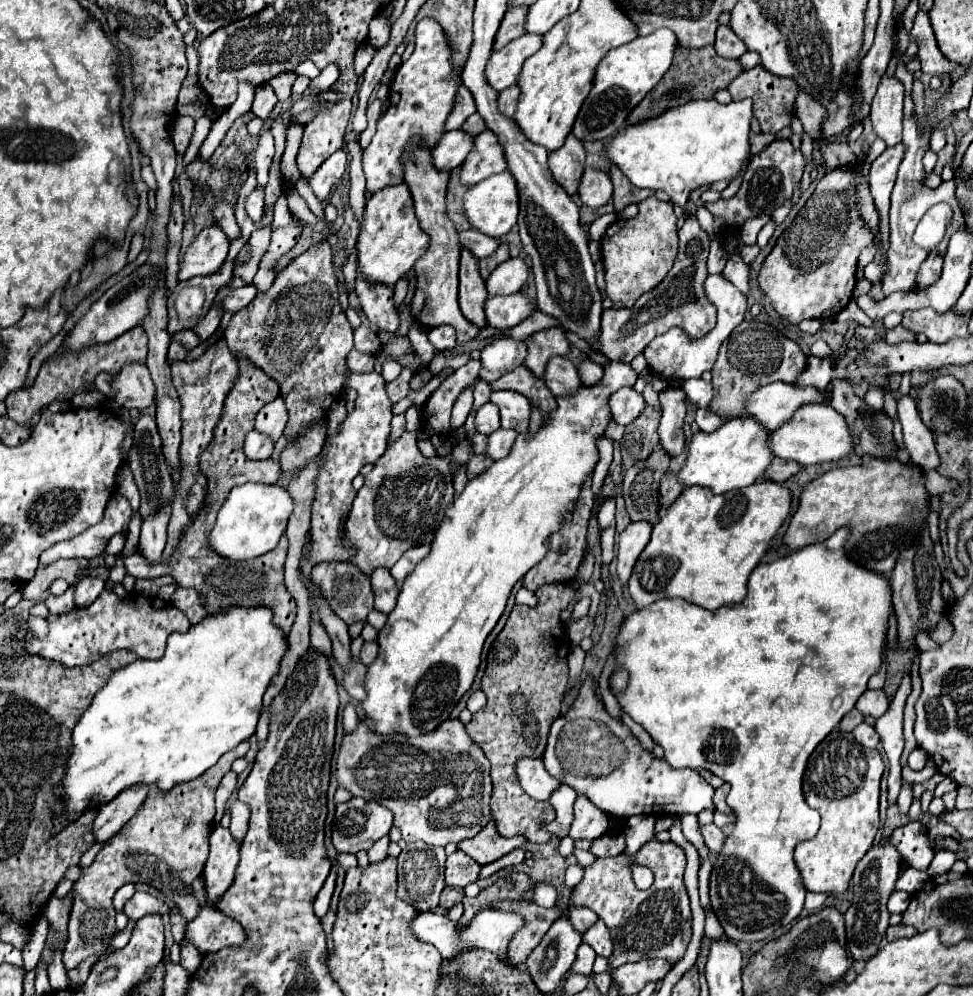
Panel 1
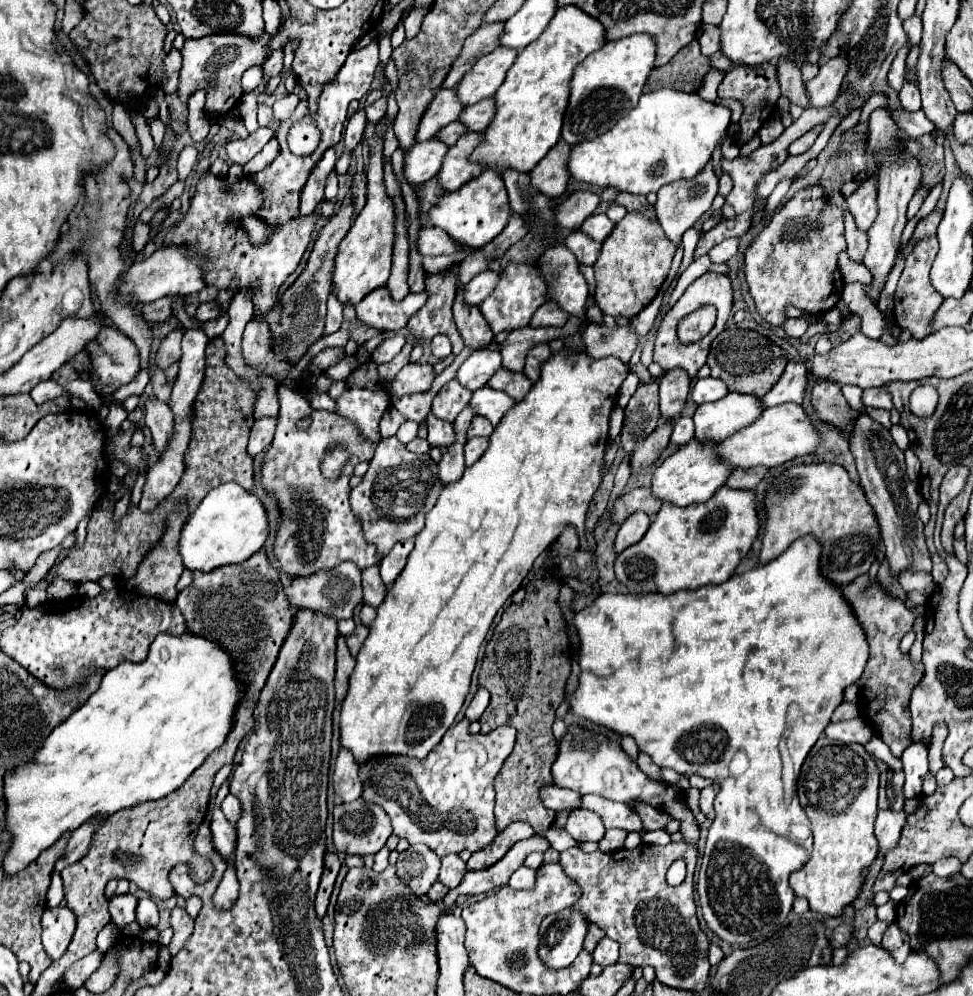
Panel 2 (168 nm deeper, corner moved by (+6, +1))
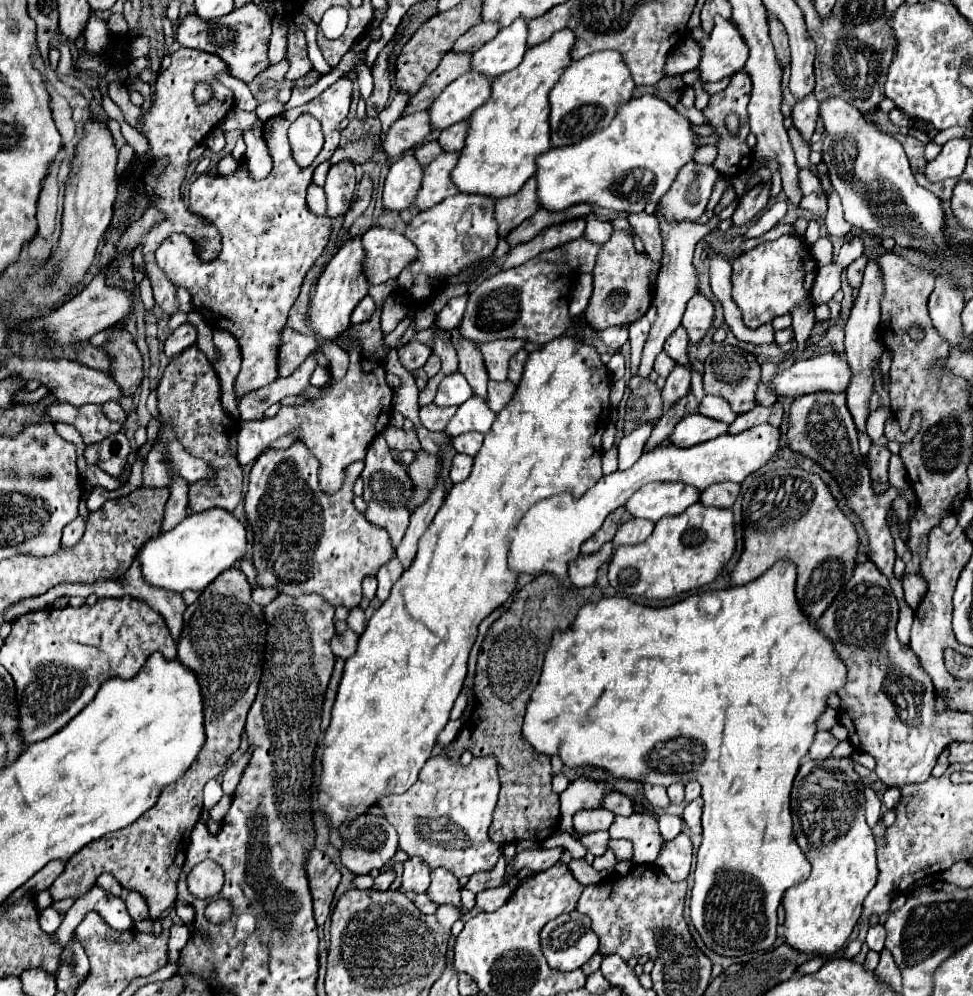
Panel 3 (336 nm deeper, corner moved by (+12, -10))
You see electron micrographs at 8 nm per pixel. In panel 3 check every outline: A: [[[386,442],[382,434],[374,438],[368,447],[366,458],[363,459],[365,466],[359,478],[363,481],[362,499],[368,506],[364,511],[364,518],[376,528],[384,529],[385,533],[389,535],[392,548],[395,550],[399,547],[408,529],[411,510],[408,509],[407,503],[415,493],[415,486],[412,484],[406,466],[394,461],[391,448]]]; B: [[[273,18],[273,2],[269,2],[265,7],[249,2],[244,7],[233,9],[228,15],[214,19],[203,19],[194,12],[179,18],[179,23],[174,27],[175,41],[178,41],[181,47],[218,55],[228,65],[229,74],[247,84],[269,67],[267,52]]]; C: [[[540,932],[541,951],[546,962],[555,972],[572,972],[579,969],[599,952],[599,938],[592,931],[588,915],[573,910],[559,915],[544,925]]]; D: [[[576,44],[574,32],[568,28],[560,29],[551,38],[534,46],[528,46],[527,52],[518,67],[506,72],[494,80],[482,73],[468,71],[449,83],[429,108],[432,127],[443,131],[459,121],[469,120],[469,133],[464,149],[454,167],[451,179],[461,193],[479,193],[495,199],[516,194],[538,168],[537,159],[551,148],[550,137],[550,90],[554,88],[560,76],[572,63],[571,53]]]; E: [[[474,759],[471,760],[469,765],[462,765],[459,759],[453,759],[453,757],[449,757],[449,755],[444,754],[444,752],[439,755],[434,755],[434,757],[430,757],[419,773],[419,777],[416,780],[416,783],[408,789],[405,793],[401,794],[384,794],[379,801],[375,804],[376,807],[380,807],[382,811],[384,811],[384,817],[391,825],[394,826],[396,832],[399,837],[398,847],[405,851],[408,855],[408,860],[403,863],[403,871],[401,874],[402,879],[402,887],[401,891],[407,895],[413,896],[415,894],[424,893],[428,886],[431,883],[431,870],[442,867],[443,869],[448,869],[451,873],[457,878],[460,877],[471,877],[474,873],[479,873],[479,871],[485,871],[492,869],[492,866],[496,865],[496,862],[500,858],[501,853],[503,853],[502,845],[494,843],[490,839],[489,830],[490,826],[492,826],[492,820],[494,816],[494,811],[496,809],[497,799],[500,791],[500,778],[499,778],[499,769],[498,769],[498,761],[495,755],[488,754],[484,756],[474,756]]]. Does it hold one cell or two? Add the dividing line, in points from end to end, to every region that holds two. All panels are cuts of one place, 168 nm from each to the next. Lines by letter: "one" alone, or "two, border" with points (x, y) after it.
A: one
B: one
C: one
D: two, border (493, 80), (491, 82), (489, 99), (469, 119)
E: two, border (409, 858), (417, 856), (430, 870)

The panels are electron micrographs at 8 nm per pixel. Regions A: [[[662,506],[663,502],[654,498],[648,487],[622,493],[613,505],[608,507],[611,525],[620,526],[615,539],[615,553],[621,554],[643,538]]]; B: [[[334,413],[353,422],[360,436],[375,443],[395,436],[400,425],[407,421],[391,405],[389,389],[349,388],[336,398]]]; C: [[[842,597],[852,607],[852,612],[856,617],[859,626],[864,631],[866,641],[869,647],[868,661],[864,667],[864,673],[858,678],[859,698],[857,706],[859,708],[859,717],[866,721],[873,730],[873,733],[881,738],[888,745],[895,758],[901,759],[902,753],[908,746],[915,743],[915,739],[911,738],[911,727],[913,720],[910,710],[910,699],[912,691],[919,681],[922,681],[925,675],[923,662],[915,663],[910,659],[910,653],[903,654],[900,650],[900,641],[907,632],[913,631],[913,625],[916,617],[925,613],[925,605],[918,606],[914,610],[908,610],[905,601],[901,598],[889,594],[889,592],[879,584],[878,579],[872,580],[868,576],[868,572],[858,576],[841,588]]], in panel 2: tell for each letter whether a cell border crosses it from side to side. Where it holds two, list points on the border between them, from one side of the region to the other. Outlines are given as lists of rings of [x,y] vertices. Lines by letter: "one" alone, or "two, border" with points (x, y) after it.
A: two, border (652, 519), (644, 511), (638, 510), (626, 517), (620, 525)
B: two, border (391, 406), (384, 412), (377, 424), (381, 437)
C: one

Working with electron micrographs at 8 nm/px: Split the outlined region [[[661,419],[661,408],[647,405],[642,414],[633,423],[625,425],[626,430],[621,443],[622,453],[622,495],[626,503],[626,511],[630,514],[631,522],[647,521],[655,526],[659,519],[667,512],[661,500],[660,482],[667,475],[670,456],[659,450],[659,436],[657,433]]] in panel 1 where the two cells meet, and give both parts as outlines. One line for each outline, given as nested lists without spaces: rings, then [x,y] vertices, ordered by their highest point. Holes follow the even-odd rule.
[[[647,405],[642,414],[633,423],[625,425],[626,430],[621,443],[622,474],[648,459],[654,450],[659,448],[659,436],[657,433],[661,419],[661,408]]]
[[[657,449],[624,474],[622,495],[631,522],[647,521],[655,526],[667,512],[659,489],[662,478],[669,471],[670,459],[665,451]]]

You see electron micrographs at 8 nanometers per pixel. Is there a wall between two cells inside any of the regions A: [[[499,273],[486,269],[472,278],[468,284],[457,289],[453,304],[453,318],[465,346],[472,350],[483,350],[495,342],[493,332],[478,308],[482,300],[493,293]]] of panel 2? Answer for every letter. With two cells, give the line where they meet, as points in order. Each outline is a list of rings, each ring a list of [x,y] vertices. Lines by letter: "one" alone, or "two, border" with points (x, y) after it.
A: two, border (460, 287), (462, 290), (462, 301), (465, 304), (477, 306)

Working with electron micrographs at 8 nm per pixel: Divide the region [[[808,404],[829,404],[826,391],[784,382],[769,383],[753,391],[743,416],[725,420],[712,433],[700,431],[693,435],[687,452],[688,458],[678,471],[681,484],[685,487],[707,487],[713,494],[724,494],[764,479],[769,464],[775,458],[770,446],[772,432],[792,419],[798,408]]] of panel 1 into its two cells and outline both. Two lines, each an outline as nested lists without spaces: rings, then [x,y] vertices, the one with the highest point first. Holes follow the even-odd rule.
[[[774,382],[753,391],[747,400],[745,413],[761,423],[769,432],[788,422],[798,408],[808,404],[829,404],[826,391],[813,386]]]
[[[749,416],[725,420],[712,433],[696,432],[689,443],[688,458],[678,471],[681,484],[685,487],[707,487],[713,494],[724,494],[753,485],[765,478],[765,472],[775,458],[770,446],[771,436],[772,432]]]

